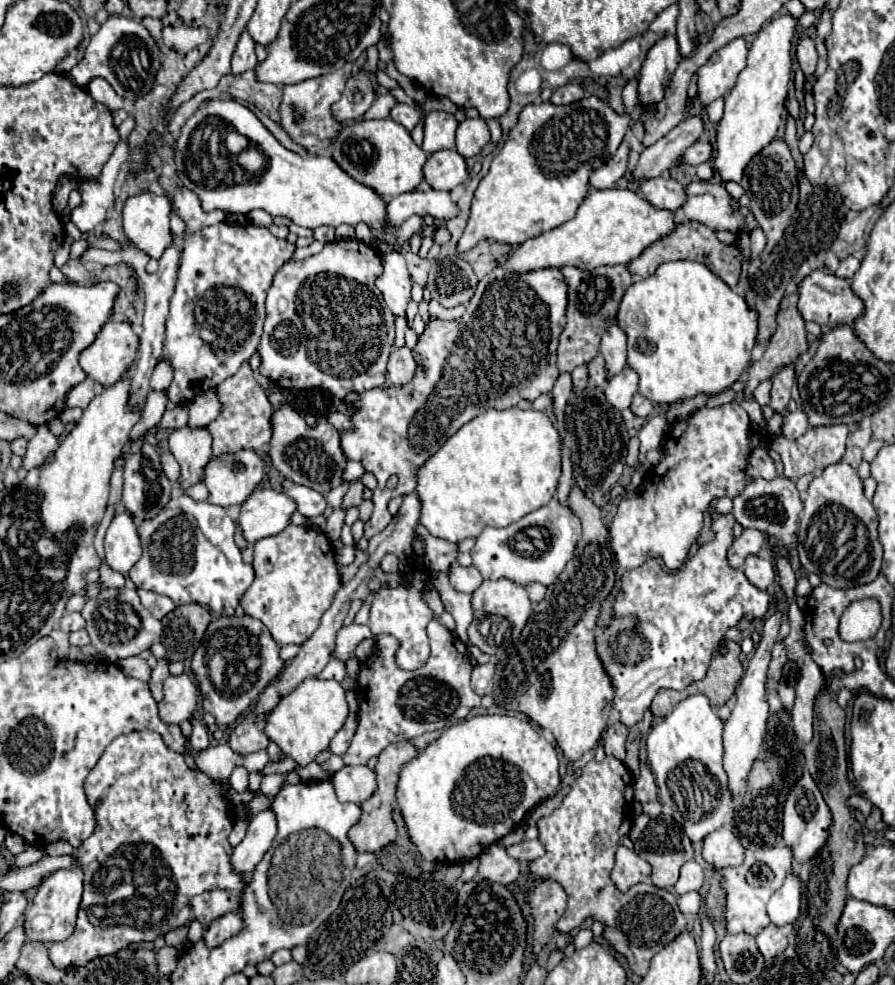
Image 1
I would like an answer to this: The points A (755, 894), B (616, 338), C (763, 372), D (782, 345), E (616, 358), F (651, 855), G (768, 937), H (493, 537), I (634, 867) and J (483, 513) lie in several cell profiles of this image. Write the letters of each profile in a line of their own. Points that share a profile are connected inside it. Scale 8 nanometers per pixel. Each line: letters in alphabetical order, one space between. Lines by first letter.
A
B E
C D
F
G
H
I
J

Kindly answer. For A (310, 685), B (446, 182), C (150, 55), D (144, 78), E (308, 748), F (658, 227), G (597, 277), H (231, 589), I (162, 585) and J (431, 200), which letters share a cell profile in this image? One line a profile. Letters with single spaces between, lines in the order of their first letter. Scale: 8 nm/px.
A E
B
C D
F
G
H I
J

